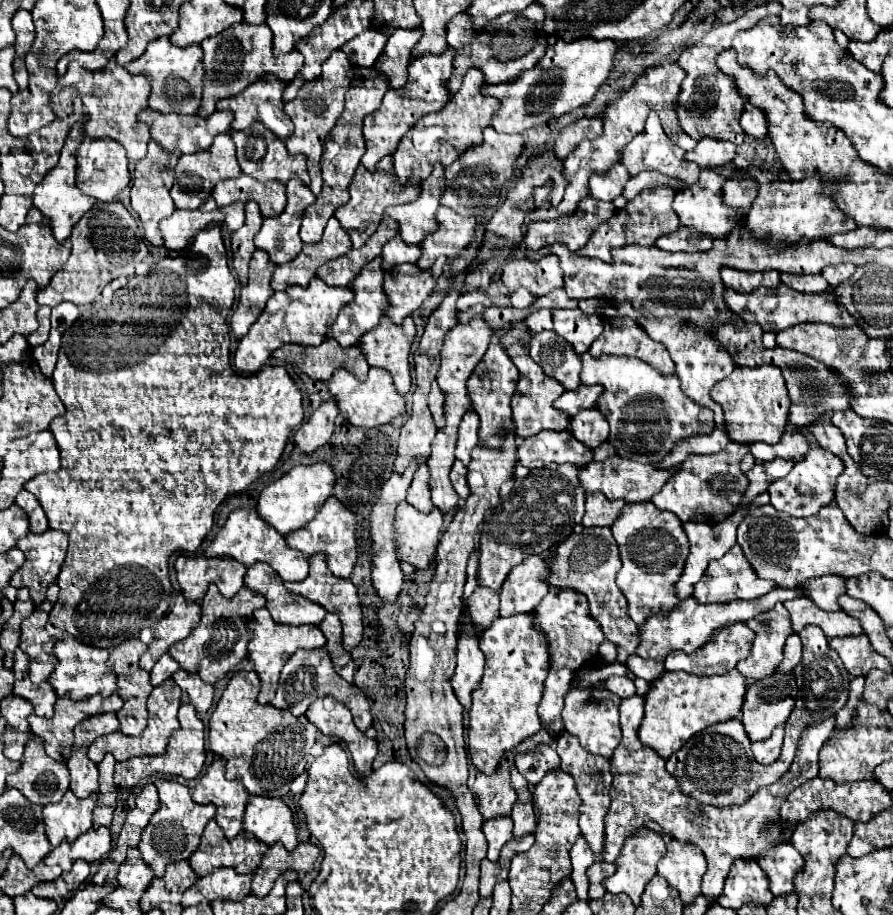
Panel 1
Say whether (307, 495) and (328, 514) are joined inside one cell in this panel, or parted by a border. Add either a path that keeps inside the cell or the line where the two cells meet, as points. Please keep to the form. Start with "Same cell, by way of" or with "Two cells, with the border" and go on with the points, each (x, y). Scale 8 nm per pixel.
Two cells, with the border (285, 537), (296, 530), (304, 528), (310, 520), (314, 519), (322, 504), (333, 495)

